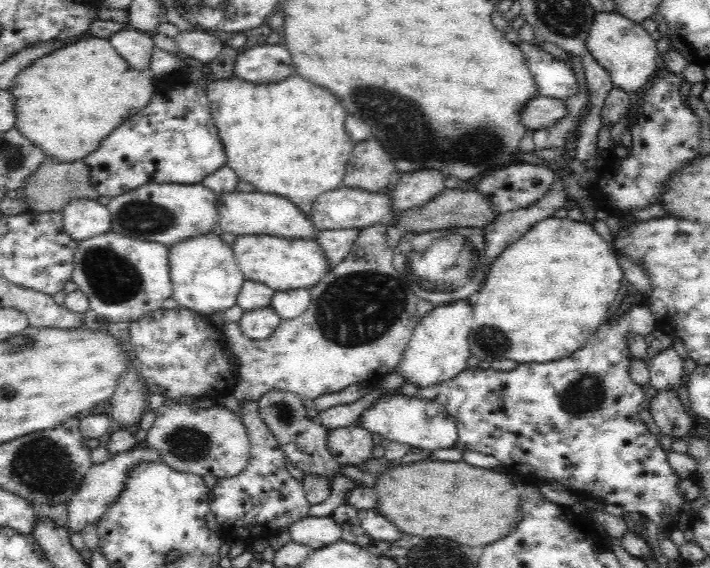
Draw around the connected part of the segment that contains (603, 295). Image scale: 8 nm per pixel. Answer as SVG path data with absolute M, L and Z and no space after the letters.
M546 217L532 224L520 240L510 244L495 260L486 281L478 290L477 303L473 306L469 348L478 361L506 359L519 364L544 364L570 356L572 352L580 350L580 344L584 344L592 332L596 332L600 320L604 320L608 314L623 279L618 256L610 244L592 230L590 223L568 217Z

